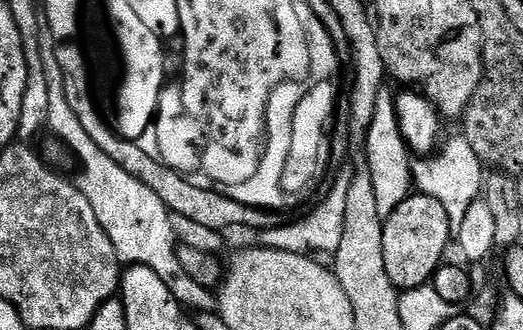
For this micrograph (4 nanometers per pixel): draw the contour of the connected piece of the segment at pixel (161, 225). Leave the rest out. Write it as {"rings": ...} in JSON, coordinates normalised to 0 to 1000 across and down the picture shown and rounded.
{"rings":[[[92,91],[78,94],[73,130],[94,261],[92,397],[98,394],[96,403],[151,485],[155,533],[147,539],[149,570],[172,612],[199,703],[212,721],[224,785],[239,806],[270,800],[296,818],[296,830],[319,858],[319,873],[350,933],[377,945],[405,942],[413,930],[413,900],[405,882],[367,852],[342,797],[338,770],[342,730],[327,685],[323,633],[287,567],[224,500],[176,424],[128,303],[130,242],[122,206],[111,188],[99,103]]]}

